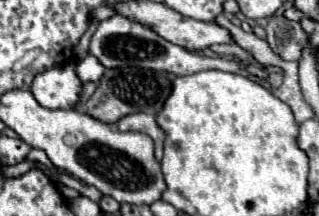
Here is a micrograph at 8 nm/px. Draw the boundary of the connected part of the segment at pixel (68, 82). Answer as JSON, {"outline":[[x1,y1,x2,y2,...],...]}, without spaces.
{"outline":[[76,60,36,76,30,92,44,108,72,110,82,94,82,82,76,74]]}

